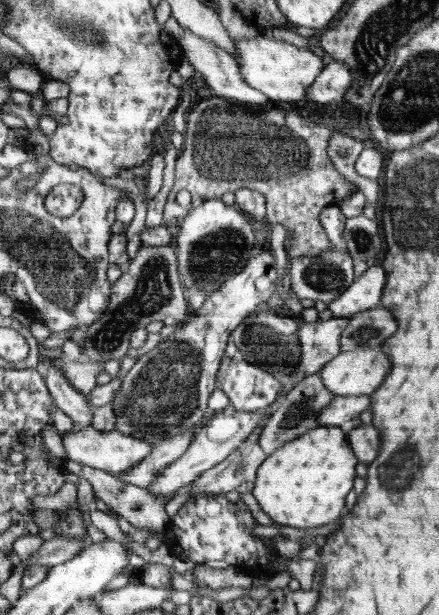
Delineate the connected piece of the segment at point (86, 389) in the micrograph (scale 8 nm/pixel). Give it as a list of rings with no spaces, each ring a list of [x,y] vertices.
[[[63,360],[60,365],[60,371],[64,379],[83,396],[88,397],[96,387],[96,380],[99,372],[103,371],[99,362],[75,362]]]

